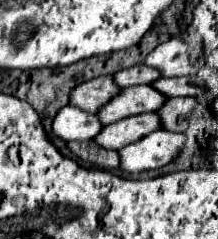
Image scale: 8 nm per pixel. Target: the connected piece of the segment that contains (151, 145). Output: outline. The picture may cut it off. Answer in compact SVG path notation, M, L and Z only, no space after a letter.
M157 129L125 149L119 149L121 169L129 173L139 173L147 169L157 169L169 163L185 143L185 135Z

